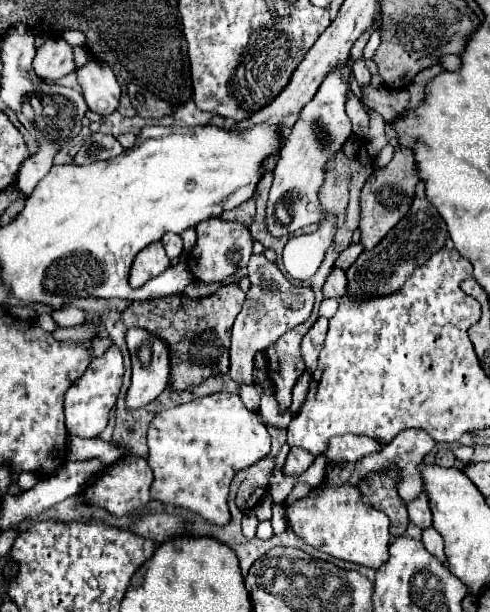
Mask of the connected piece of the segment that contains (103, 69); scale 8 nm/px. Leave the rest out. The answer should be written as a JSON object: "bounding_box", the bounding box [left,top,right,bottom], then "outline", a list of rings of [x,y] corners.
{"bounding_box":[77,60,121,116],"outline":[[[89,60],[85,66],[77,68],[77,78],[83,88],[83,96],[89,110],[99,116],[117,110],[121,86],[117,84],[113,70],[105,62]]]}

